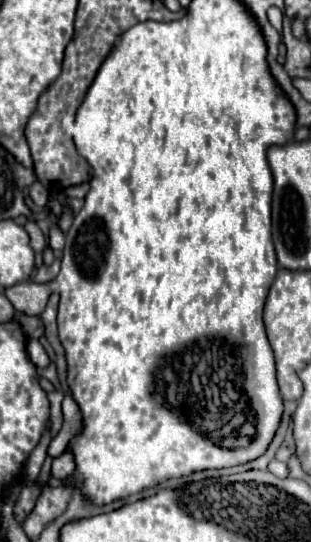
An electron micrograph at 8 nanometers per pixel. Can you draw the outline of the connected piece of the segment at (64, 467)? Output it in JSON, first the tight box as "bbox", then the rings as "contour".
{"bbox":[52,449,76,481],"contour":[[[66,449],[60,457],[54,459],[52,463],[52,475],[60,481],[68,479],[72,473],[76,471],[76,463],[74,463],[74,453],[70,449]]]}

